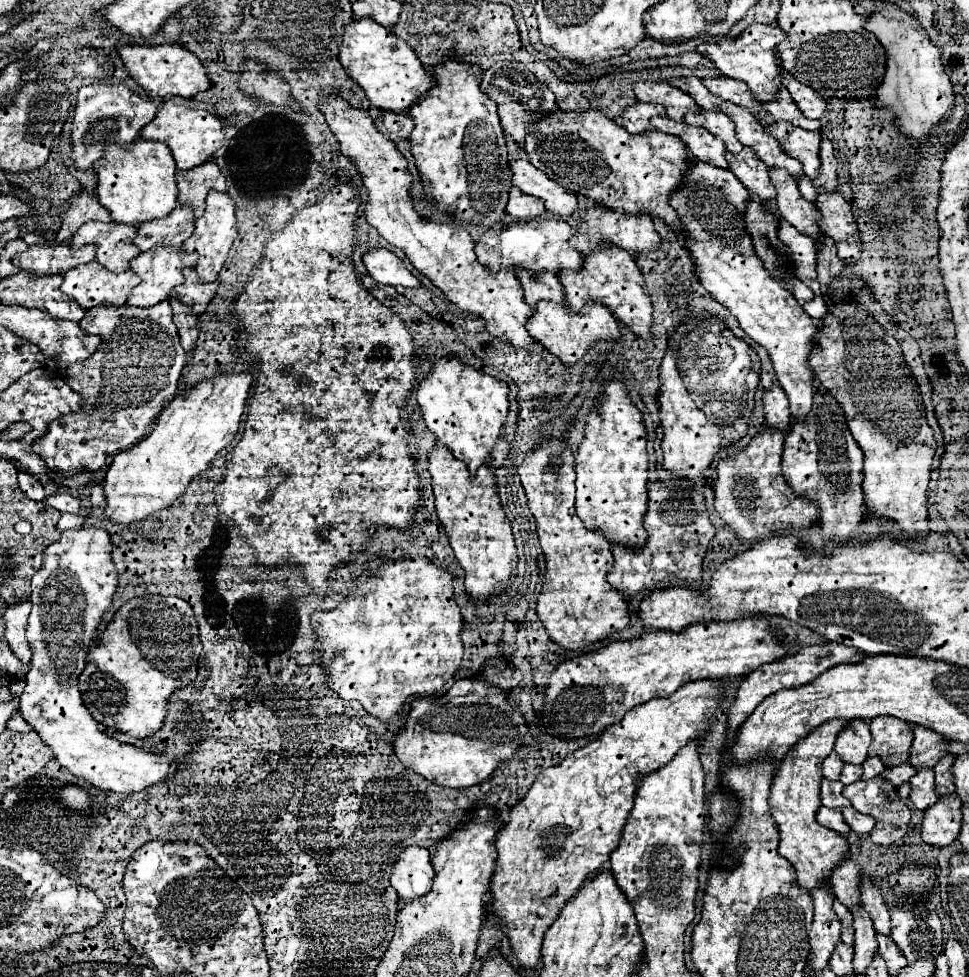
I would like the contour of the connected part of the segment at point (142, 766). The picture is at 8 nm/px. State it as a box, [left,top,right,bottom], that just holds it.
[20,526,180,792]

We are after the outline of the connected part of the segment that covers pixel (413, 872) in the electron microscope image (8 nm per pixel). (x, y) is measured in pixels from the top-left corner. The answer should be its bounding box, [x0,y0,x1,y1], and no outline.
[390,846,434,900]

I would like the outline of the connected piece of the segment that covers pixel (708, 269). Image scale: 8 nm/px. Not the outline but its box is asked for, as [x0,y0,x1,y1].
[670,156,818,418]

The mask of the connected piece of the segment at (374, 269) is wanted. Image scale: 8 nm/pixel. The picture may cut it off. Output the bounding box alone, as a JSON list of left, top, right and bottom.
[362,248,422,288]

